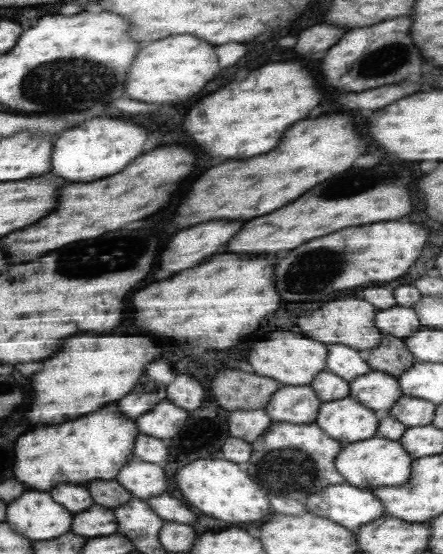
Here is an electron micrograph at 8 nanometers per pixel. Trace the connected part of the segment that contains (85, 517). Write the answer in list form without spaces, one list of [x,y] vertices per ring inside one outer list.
[[[94,505],[74,516],[74,534],[84,538],[110,536],[118,532],[114,509]]]

